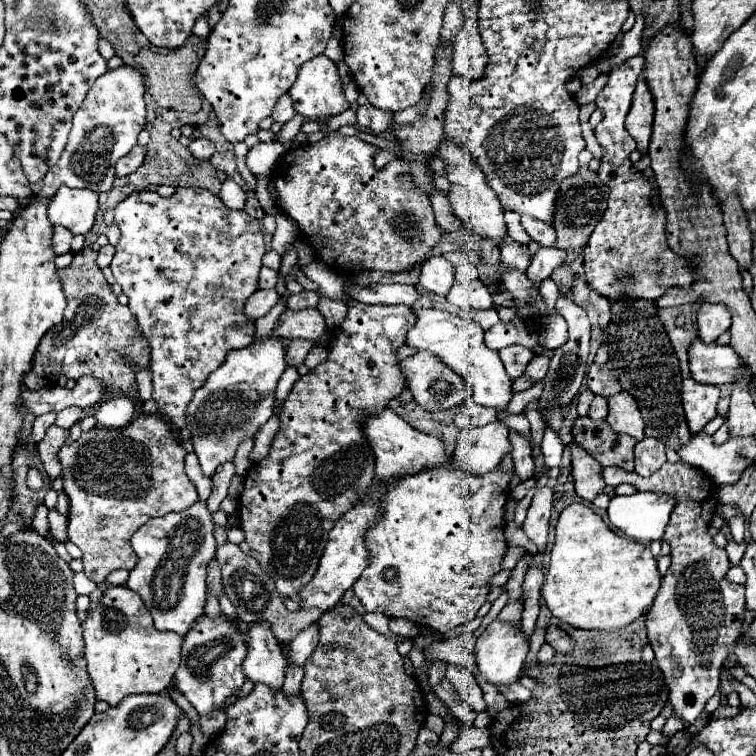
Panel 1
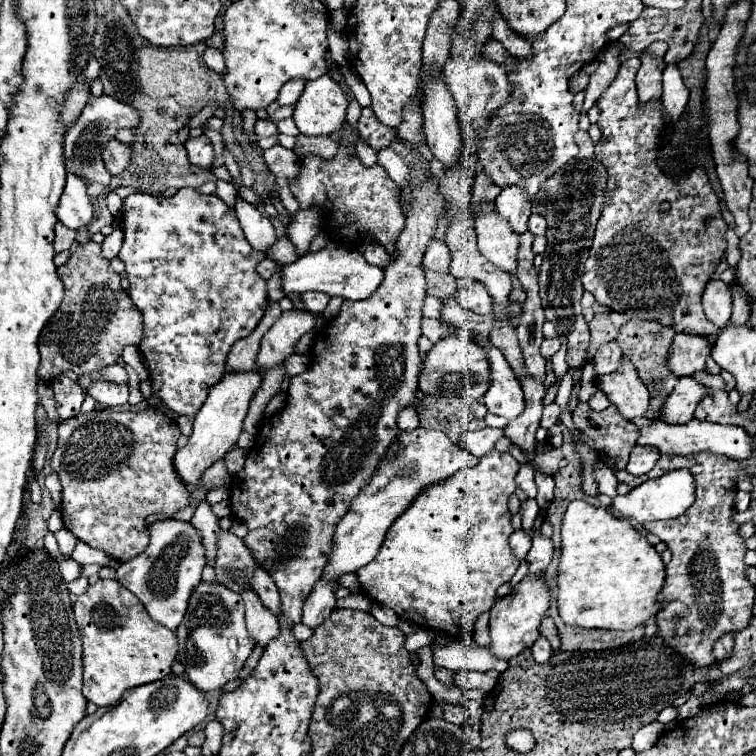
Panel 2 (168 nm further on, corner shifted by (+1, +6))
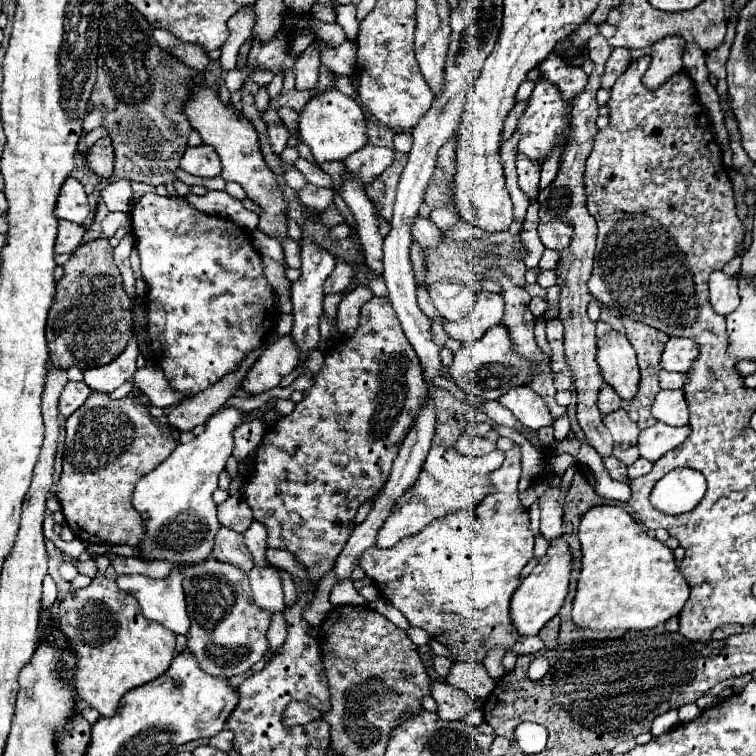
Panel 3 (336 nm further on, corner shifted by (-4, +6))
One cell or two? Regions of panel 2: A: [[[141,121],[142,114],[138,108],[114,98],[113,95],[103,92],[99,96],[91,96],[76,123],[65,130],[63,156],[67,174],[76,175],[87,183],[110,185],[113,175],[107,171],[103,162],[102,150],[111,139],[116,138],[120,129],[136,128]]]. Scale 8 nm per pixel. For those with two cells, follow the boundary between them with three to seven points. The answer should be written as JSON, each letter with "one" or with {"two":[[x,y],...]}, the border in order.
{"A":"one"}

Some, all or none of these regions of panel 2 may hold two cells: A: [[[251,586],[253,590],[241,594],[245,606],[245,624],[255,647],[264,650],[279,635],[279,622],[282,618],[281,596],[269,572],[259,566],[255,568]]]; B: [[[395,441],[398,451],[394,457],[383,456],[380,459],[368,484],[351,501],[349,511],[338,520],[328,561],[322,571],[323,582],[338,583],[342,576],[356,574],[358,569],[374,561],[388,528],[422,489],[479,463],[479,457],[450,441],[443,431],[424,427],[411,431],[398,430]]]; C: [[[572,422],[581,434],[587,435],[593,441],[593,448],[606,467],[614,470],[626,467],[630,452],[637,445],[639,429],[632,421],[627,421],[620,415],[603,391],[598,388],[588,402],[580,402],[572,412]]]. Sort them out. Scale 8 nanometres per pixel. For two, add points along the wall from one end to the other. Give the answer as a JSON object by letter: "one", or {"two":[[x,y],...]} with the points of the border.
{"A":{"two":[[252,590],[264,605],[279,621]]},"B":"one","C":{"two":[[588,402],[587,404],[595,411],[602,410],[610,405]]}}

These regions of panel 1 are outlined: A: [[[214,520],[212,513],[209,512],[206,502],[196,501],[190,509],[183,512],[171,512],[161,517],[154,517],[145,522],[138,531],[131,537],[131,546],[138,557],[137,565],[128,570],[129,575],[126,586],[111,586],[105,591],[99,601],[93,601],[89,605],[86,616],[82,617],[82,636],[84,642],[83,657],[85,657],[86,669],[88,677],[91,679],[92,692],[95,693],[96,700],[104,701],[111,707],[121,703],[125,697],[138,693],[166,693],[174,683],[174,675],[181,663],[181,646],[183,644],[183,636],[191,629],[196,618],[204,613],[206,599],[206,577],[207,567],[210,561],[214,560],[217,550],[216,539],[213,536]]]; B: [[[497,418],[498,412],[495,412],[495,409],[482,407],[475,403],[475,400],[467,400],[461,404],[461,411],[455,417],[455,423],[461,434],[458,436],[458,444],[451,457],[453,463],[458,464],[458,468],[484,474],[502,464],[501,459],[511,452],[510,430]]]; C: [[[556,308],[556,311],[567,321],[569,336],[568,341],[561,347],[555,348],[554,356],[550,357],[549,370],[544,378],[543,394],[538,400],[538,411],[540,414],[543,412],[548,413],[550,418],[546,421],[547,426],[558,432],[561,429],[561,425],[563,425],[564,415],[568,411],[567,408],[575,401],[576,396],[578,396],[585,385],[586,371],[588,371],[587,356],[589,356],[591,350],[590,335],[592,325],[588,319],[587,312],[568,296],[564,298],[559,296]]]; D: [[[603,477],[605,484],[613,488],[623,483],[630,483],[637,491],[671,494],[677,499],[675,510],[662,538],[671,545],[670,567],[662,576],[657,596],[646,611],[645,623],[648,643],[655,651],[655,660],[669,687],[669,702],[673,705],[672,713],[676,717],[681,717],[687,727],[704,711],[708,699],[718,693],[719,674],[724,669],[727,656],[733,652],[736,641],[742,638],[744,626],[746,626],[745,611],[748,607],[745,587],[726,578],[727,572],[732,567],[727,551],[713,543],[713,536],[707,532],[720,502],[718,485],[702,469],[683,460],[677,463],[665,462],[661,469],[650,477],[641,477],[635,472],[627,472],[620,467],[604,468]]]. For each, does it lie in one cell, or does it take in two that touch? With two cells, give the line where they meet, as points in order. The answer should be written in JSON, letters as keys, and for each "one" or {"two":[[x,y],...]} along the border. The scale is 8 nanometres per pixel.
{"A":{"two":[[126,586],[139,595],[152,617],[154,626],[158,630],[171,630],[182,636]]},"B":{"two":[[496,420],[482,426],[465,428],[461,431]]},"C":"one","D":"one"}

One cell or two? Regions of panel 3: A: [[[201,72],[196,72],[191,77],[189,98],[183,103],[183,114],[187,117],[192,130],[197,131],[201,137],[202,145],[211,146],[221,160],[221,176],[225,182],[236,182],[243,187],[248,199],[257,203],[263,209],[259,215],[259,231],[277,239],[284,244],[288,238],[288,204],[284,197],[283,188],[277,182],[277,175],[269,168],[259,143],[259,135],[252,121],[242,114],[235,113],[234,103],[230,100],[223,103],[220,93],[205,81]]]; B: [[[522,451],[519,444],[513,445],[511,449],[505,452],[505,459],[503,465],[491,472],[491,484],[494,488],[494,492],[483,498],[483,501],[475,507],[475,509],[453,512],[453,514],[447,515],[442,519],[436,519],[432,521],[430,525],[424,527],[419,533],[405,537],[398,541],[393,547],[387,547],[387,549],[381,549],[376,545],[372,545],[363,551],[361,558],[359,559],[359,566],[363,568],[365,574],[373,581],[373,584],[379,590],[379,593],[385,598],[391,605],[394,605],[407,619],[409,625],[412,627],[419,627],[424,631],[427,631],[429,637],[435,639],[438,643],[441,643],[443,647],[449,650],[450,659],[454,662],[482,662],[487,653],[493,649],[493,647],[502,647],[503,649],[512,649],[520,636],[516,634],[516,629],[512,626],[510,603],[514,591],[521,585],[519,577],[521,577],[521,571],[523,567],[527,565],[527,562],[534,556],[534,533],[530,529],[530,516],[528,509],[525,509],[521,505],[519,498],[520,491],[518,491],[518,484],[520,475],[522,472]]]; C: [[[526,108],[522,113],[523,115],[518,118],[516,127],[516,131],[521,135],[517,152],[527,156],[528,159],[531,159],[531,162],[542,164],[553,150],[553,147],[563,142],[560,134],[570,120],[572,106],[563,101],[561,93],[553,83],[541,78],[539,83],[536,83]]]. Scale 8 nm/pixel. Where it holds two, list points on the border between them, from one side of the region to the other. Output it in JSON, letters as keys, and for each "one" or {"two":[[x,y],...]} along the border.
{"A":"one","B":"one","C":"one"}

